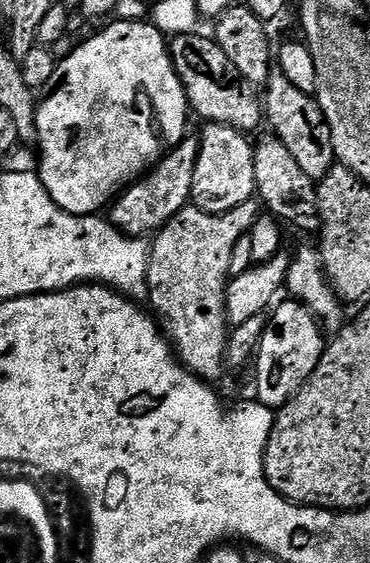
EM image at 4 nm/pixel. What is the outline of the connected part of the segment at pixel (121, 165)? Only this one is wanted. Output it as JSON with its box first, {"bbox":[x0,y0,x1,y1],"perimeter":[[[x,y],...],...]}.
{"bbox":[36,19,188,216],"perimeter":[[[116,19],[114,23],[109,25],[104,32],[89,37],[80,48],[73,49],[68,56],[64,55],[59,60],[59,63],[63,65],[63,76],[67,76],[67,84],[63,84],[63,88],[59,88],[59,92],[55,92],[55,96],[51,96],[51,100],[41,100],[36,114],[37,134],[39,135],[39,145],[37,147],[37,154],[39,154],[37,175],[39,181],[45,186],[49,198],[53,198],[53,202],[57,202],[57,206],[61,206],[61,210],[65,210],[74,216],[90,216],[106,209],[120,193],[130,188],[136,180],[146,176],[171,149],[178,148],[188,135],[188,100],[183,84],[175,72],[174,62],[171,60],[168,37],[160,32],[154,24],[143,20]]]}

